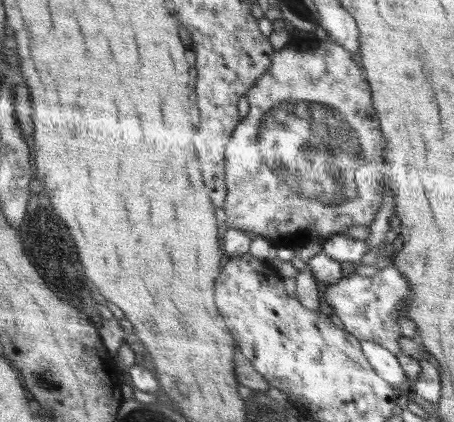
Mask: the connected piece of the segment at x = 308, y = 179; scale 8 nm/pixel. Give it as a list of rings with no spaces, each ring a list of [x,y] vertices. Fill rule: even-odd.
[[[328,38],[324,41],[324,60],[318,50],[294,50],[284,47],[280,52],[272,53],[272,62],[266,72],[258,78],[255,85],[246,92],[249,112],[240,121],[232,137],[225,146],[225,184],[227,196],[223,210],[226,212],[228,228],[245,231],[251,236],[263,237],[278,249],[288,246],[299,250],[310,241],[323,241],[333,236],[335,232],[343,232],[354,226],[370,226],[380,211],[385,196],[385,158],[383,157],[384,139],[380,130],[379,118],[375,108],[372,108],[371,88],[365,77],[365,72],[352,59],[352,51],[342,47],[336,41]]]

